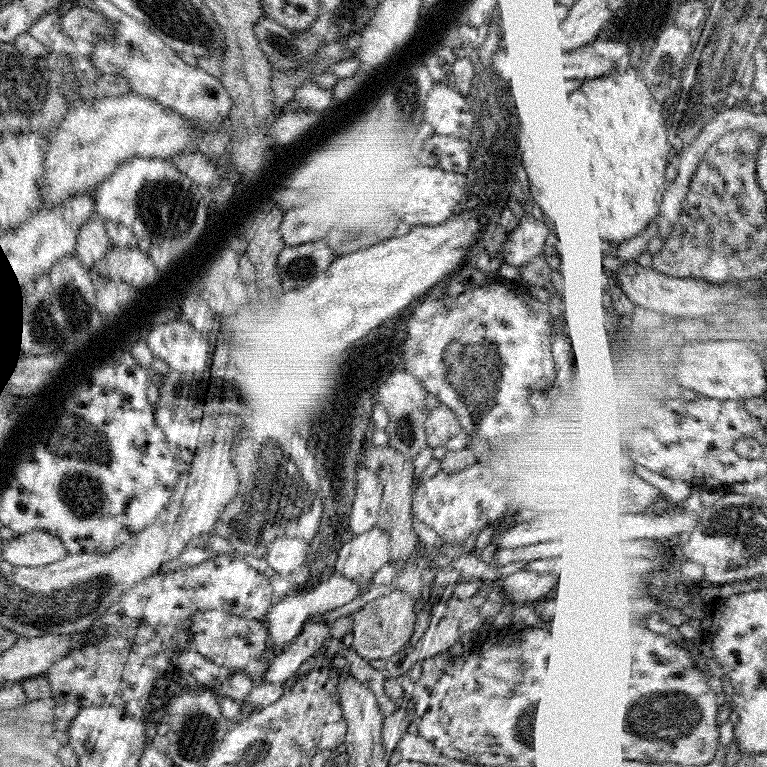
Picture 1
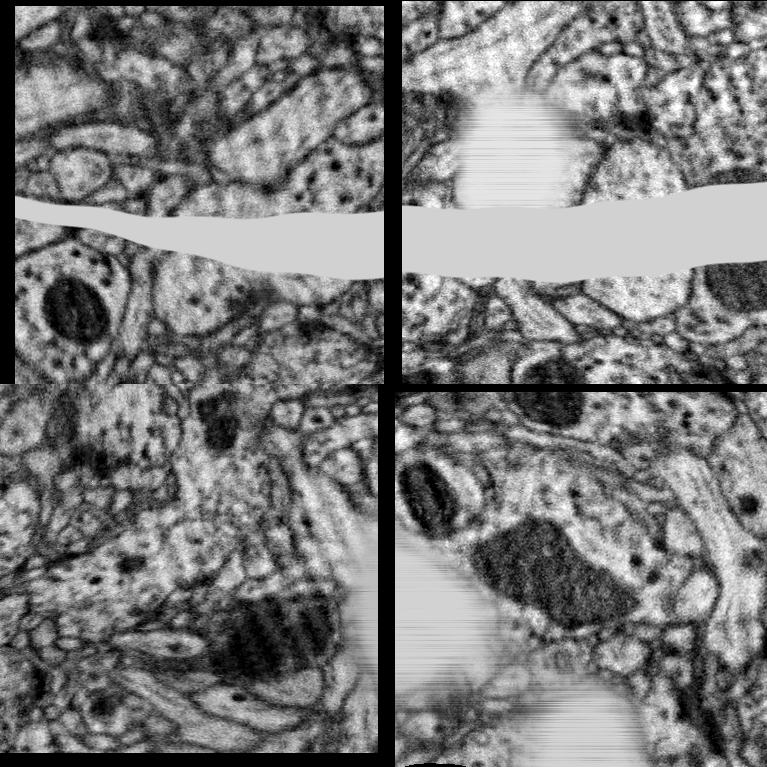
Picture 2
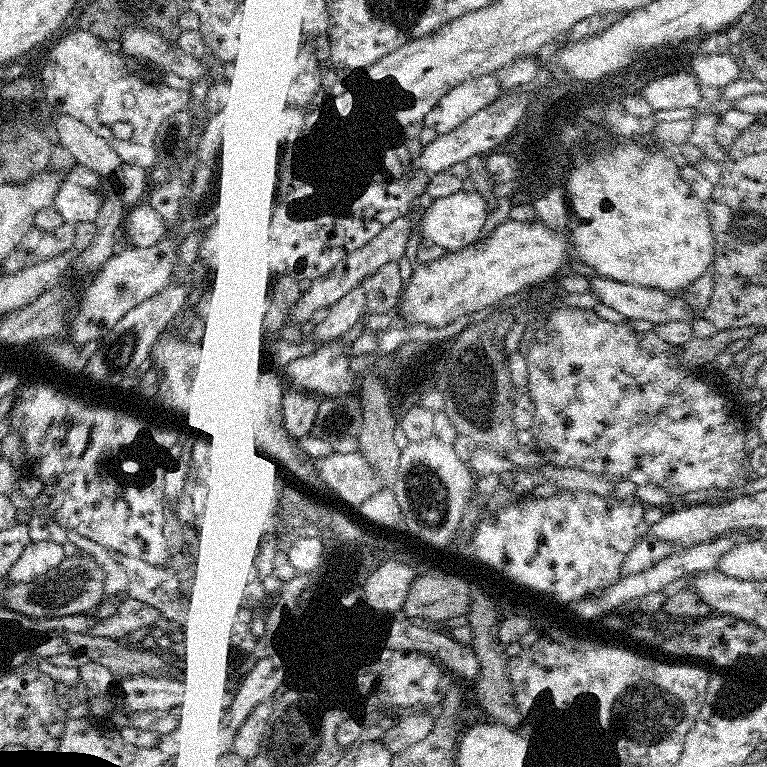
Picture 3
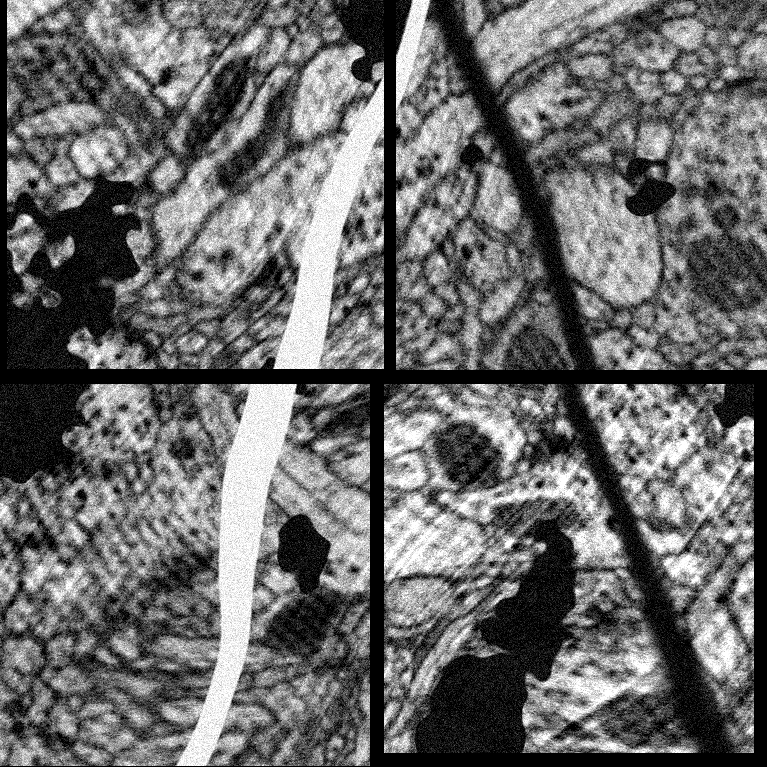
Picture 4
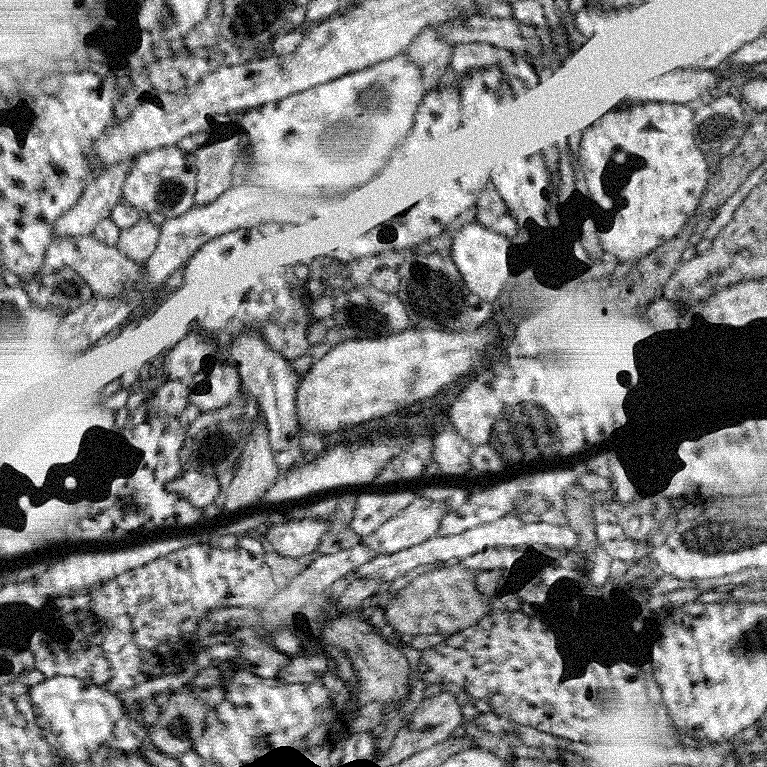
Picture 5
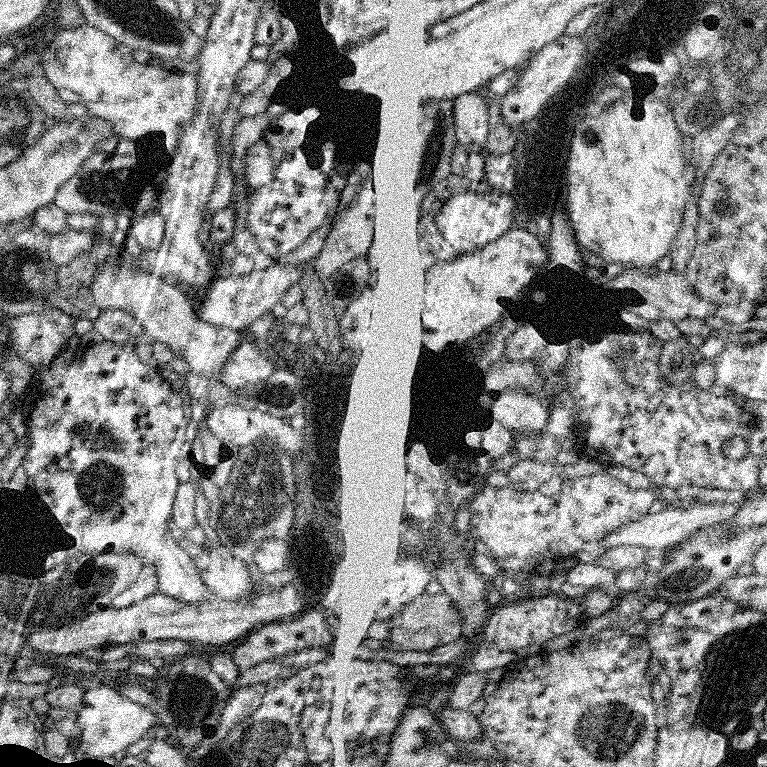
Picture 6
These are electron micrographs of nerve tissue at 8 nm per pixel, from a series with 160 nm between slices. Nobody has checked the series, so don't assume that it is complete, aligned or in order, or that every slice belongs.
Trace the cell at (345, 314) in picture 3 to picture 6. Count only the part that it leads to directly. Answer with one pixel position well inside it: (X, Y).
(433, 147)

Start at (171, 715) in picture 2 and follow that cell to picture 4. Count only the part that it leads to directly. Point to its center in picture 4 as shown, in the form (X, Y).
(73, 681)

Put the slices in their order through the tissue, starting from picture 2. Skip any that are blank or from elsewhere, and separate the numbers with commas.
2, 4, 3, 6, 1, 5

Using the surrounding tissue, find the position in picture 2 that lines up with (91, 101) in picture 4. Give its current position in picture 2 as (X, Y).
(80, 119)

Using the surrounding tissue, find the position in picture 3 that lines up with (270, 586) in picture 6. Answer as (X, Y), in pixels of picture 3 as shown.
(312, 576)

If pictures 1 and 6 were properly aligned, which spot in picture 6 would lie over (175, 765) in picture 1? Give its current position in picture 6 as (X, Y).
(171, 753)

